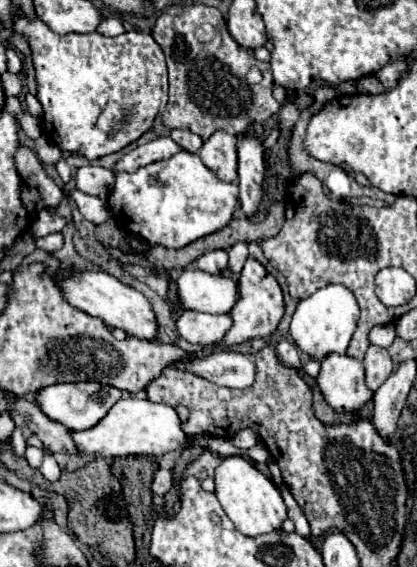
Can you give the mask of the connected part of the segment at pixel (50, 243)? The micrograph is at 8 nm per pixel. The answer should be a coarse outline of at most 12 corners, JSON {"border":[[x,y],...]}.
{"border":[[60,233],[36,237],[38,249],[52,253],[62,247]]}

